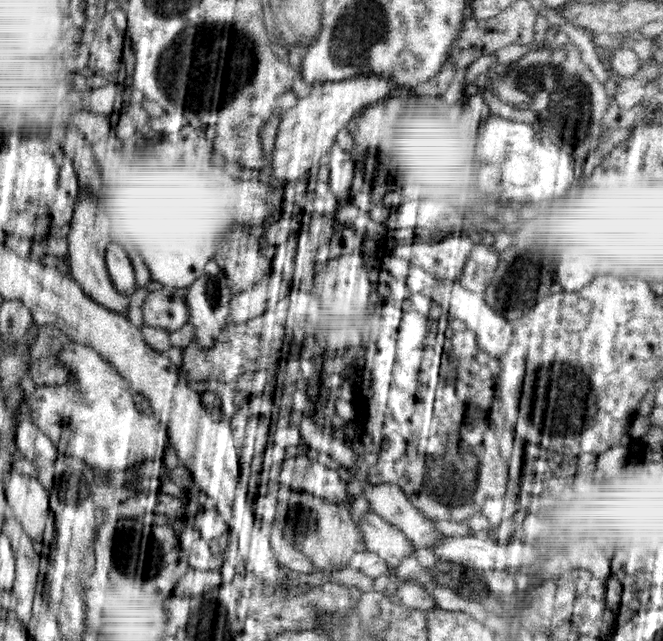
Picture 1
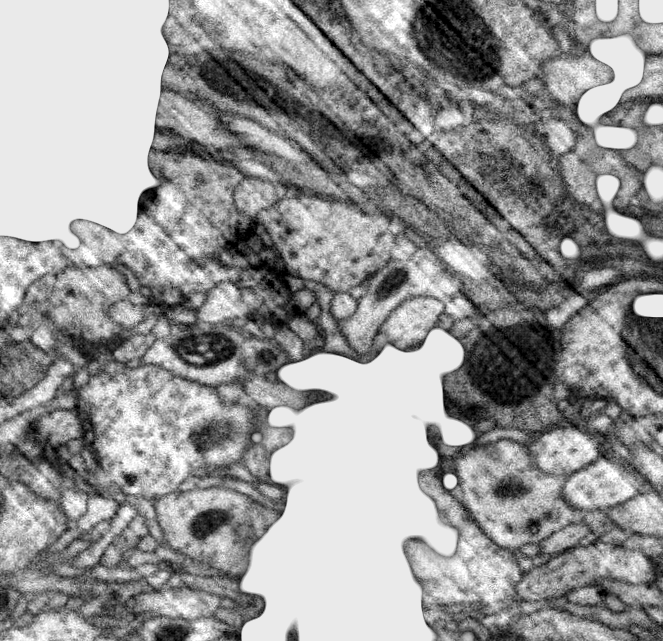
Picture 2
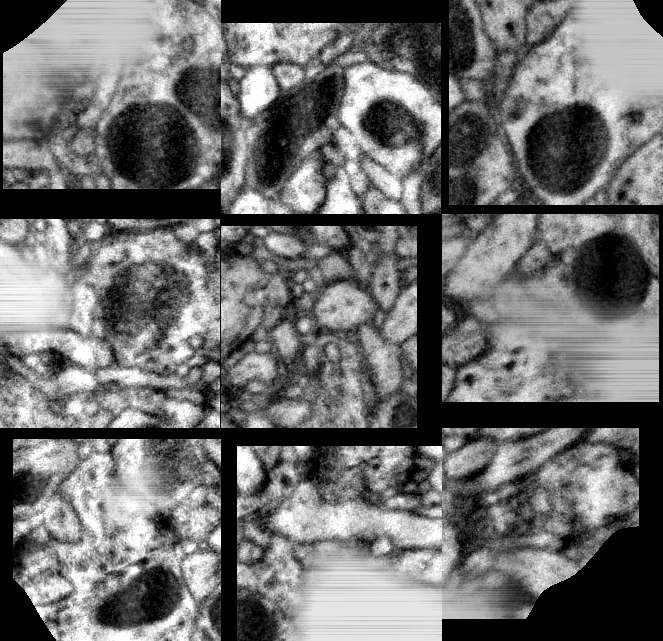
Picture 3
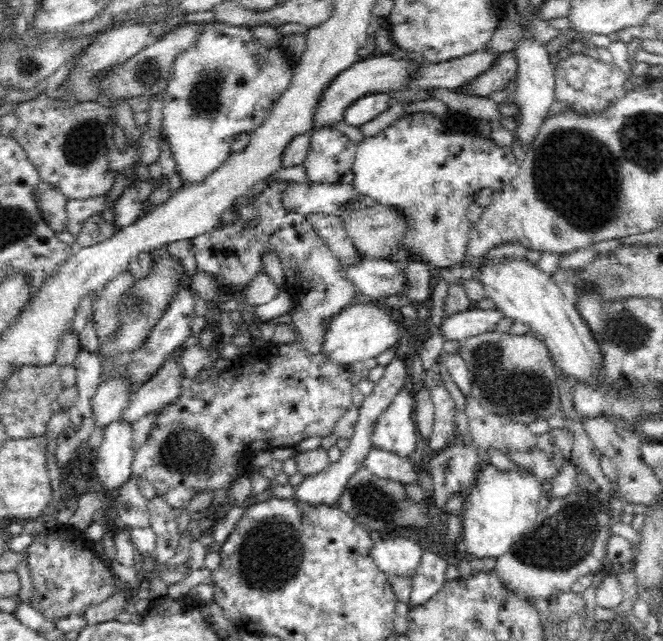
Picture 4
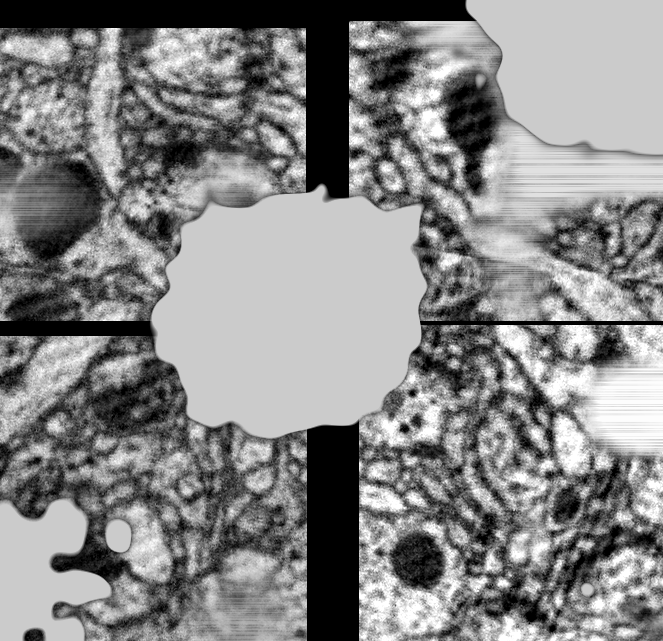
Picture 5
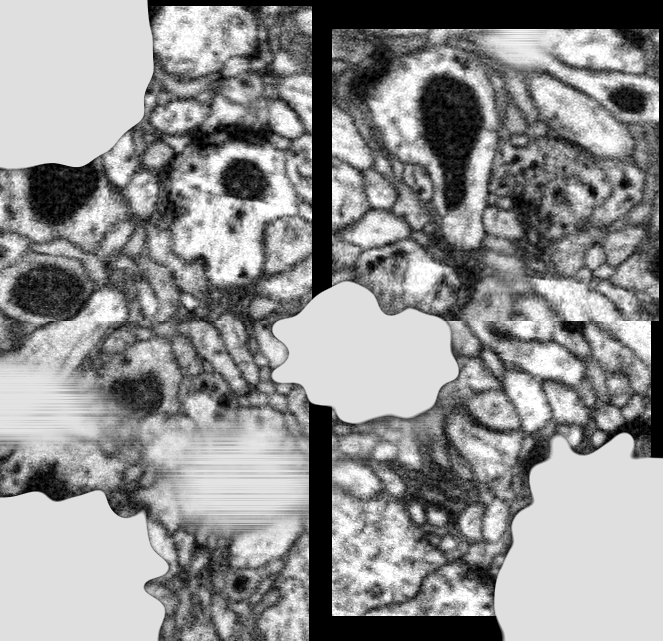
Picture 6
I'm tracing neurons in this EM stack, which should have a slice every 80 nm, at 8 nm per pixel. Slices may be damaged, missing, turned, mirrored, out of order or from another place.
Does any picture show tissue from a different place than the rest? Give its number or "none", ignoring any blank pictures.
2

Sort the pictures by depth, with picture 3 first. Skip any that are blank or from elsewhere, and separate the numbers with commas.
3, 1, 4, 5, 6

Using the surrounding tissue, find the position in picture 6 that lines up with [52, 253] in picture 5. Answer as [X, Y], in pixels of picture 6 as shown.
[58, 231]

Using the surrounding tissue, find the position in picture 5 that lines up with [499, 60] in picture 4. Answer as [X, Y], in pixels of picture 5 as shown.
[137, 87]

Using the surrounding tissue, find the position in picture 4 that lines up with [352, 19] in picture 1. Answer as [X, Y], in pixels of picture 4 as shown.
[634, 320]

